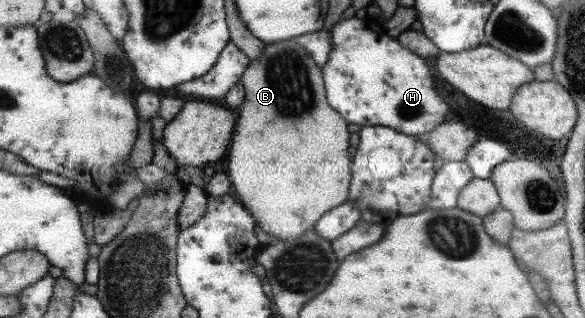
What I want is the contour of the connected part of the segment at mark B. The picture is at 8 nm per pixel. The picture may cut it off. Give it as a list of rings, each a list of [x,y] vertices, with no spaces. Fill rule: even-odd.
[[[295,38],[292,40],[275,42],[265,45],[265,51],[262,53],[260,60],[250,62],[245,74],[242,75],[240,80],[245,89],[245,101],[240,108],[238,116],[238,127],[234,134],[234,141],[230,144],[230,155],[228,163],[227,177],[232,183],[232,187],[236,189],[236,195],[242,199],[242,203],[253,214],[253,218],[257,220],[260,229],[272,239],[271,243],[276,241],[286,241],[286,239],[294,239],[298,235],[302,235],[306,229],[312,229],[322,218],[323,214],[333,210],[334,207],[342,205],[350,197],[350,157],[348,157],[348,123],[344,116],[338,114],[332,105],[326,103],[326,91],[324,91],[324,81],[322,81],[322,71],[320,67],[312,61],[309,53],[306,52],[298,43]]]

